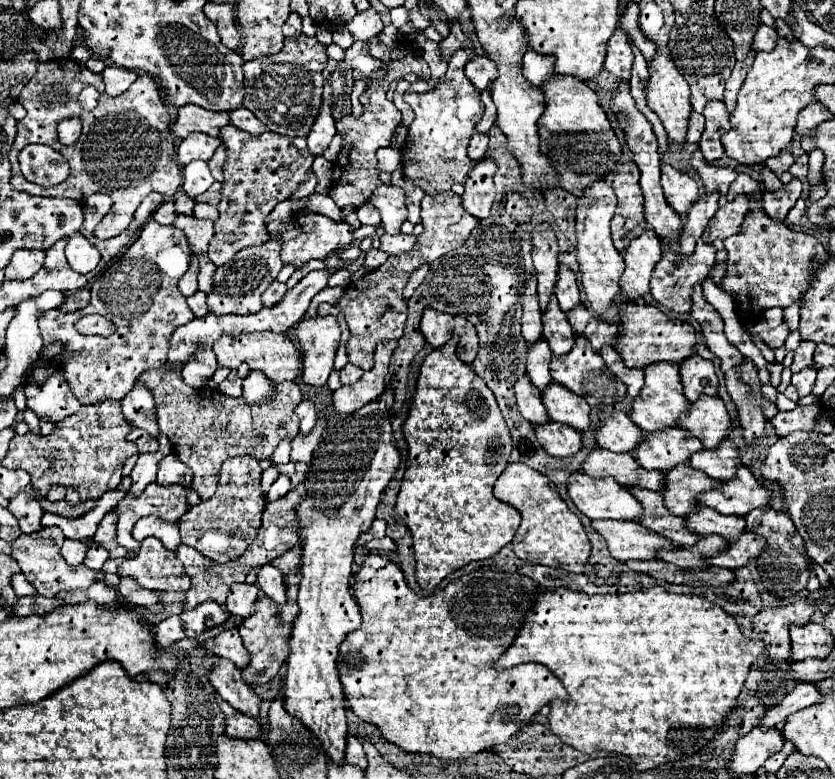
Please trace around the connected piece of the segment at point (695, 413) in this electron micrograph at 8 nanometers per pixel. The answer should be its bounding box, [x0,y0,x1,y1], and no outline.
[675,396,731,448]

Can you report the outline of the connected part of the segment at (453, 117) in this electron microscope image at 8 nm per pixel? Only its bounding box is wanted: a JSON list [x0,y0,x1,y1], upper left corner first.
[401,48,483,194]

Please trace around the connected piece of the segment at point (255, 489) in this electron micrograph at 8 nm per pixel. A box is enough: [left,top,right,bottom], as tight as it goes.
[179,456,265,564]

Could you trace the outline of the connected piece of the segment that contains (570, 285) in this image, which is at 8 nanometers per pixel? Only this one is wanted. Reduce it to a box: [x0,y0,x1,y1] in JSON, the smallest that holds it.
[555,264,581,312]

